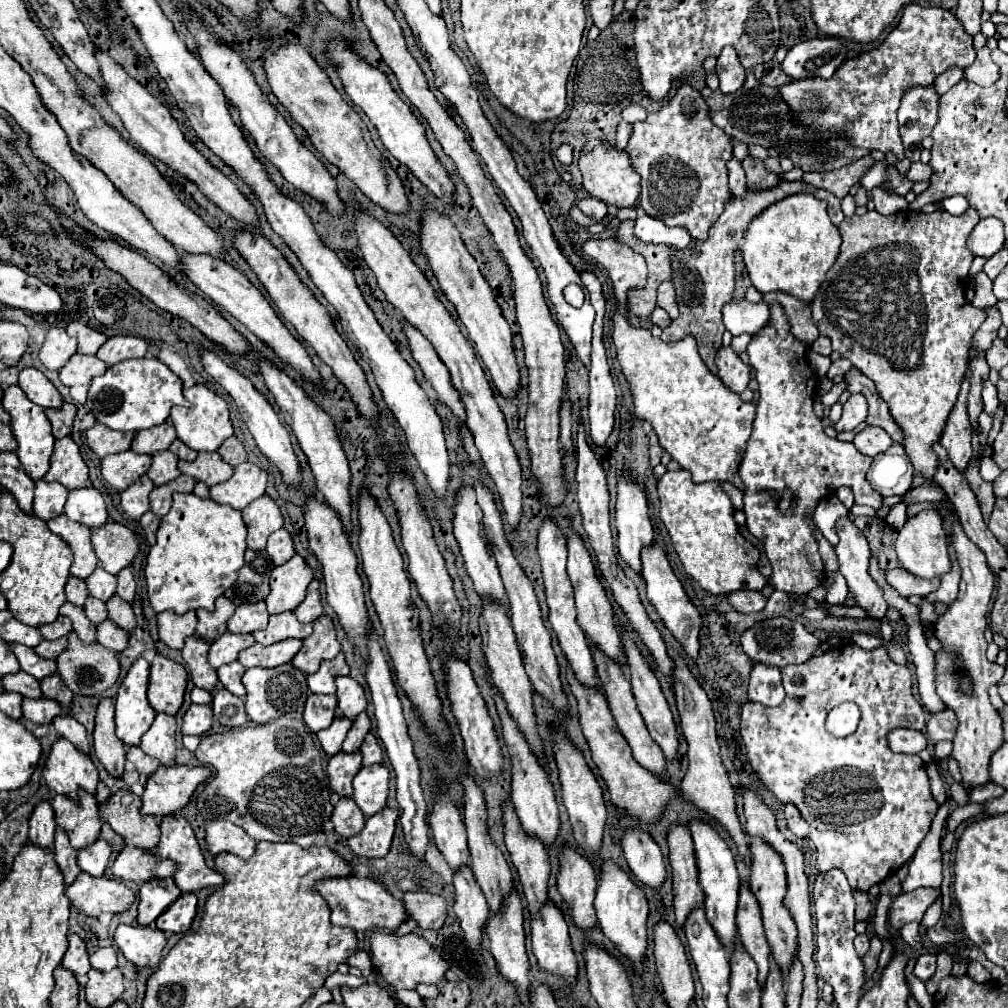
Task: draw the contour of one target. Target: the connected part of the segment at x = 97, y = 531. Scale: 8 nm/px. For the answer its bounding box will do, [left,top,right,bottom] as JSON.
[93,522,139,576]

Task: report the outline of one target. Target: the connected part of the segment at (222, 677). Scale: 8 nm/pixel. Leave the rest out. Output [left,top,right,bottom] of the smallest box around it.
[217,660,245,698]

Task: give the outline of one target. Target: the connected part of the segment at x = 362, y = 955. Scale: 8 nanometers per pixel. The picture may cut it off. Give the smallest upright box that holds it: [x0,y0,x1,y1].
[345,950,373,988]

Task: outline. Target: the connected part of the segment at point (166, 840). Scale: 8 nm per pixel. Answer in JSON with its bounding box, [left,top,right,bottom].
[157,816,225,892]

